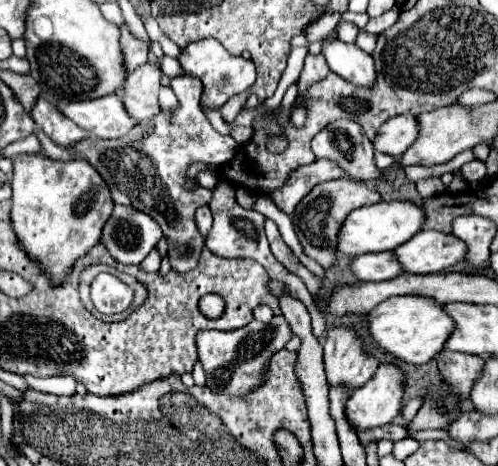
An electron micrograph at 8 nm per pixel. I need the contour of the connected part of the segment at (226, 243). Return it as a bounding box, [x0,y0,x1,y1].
[206,188,326,340]

